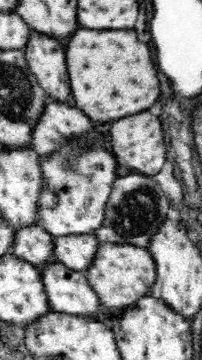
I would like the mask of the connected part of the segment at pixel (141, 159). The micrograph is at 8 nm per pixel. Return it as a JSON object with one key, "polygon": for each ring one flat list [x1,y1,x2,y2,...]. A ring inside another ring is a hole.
{"polygon":[[148,110,116,120,110,128,110,142,112,142,112,150,116,152,119,165,124,164,125,171,136,172,138,170,142,172,142,175,152,177,156,172,160,172,166,160,166,144,164,144,164,136,160,130,160,120],[128,166,132,170,128,170]]}

